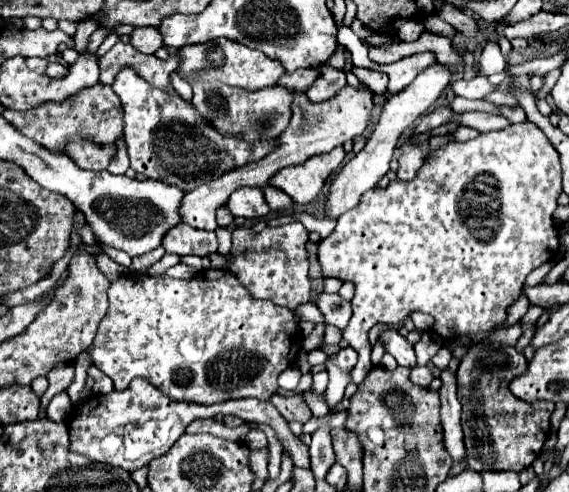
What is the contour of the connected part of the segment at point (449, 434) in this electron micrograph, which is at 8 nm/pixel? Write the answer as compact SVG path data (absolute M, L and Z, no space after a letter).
M449 369L441 371L443 387L439 389L441 395L441 425L443 425L443 443L447 453L453 459L453 465L465 461L465 445L463 445L463 431L461 431L461 405L457 401L457 379Z

